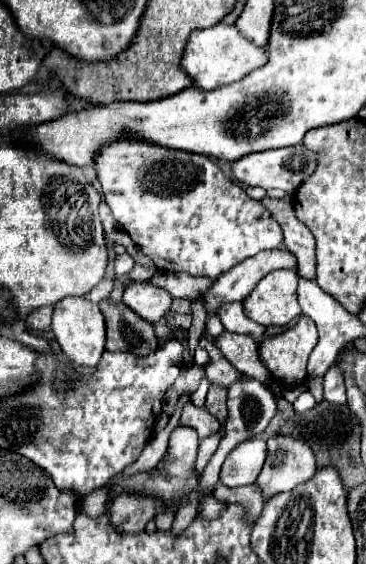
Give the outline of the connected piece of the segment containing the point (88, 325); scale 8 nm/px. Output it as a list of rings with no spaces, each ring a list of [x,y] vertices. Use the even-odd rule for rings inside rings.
[[[62,298],[60,302],[54,304],[54,314],[52,314],[52,332],[54,338],[58,340],[62,352],[78,366],[94,368],[100,362],[100,356],[104,352],[106,344],[106,326],[102,312],[96,304],[92,304],[86,298]]]

